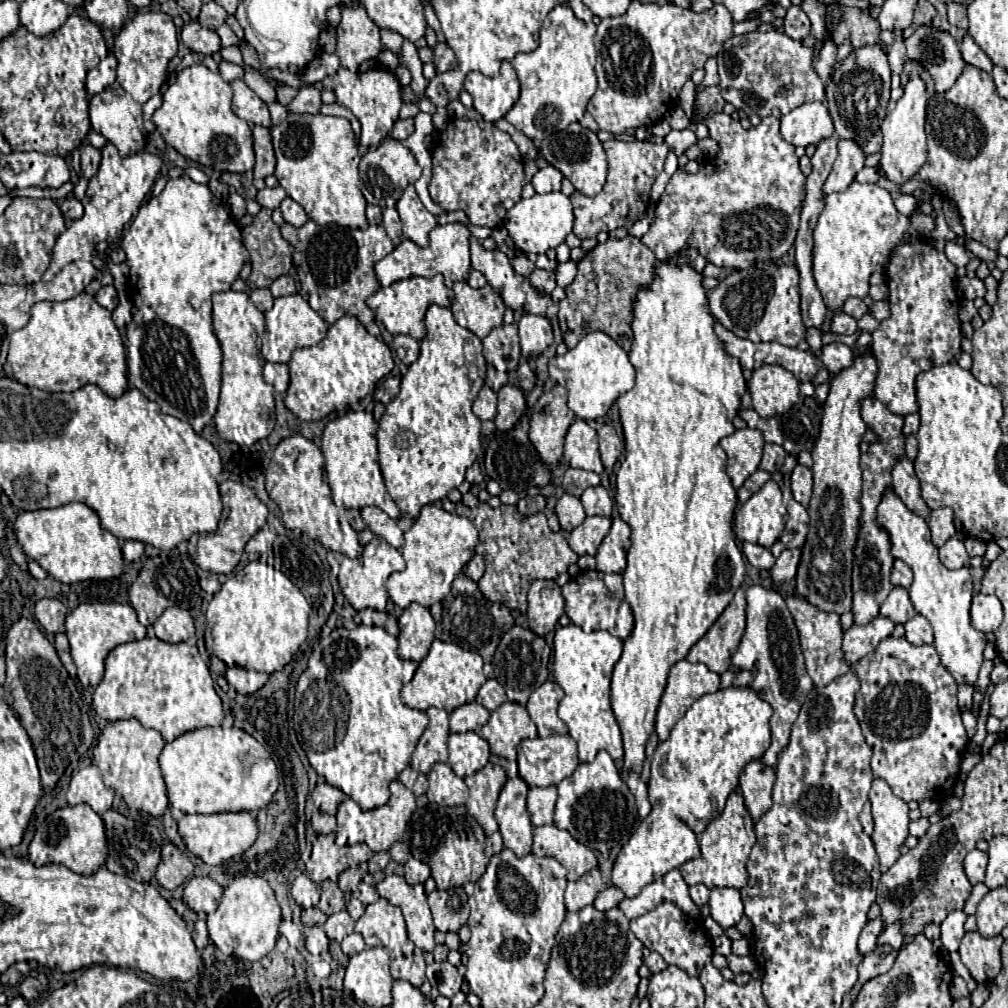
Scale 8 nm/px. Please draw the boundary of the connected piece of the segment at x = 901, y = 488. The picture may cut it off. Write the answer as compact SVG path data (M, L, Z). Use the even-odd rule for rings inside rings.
M904 455L900 457L894 467L892 467L892 487L898 493L898 497L916 513L920 513L922 517L928 517L928 507L924 505L922 497L920 497L920 483L916 479L914 473L914 465L912 461Z

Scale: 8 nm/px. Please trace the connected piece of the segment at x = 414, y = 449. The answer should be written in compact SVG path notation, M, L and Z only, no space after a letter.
M430 305L428 311L426 311L426 317L424 317L424 327L426 327L426 337L420 341L420 357L408 367L408 373L402 377L402 383L400 383L400 393L396 395L396 399L386 407L386 413L382 415L382 419L378 421L378 454L379 465L382 469L382 477L386 481L386 489L390 493L390 497L396 501L396 505L400 507L400 513L402 513L402 519L414 519L418 517L420 509L428 503L436 503L440 499L446 497L446 493L454 487L458 487L462 481L464 481L464 473L466 469L476 461L476 453L474 449L480 449L480 419L472 413L472 403L474 399L478 397L478 391L482 389L484 385L484 379L486 379L486 361L482 357L482 341L468 329L460 327L456 323L456 319L452 317L452 311L448 307L440 307L440 305Z

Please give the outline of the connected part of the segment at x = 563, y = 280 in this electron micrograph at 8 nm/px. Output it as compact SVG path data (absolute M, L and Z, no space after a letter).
M566 261L566 263L558 263L556 267L556 283L560 287L568 287L576 277L576 263L574 261Z

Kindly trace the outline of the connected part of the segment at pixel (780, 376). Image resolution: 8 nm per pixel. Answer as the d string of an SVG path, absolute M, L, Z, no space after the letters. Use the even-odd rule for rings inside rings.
M762 365L748 383L754 411L764 419L792 409L798 401L798 387L796 377L780 365Z

